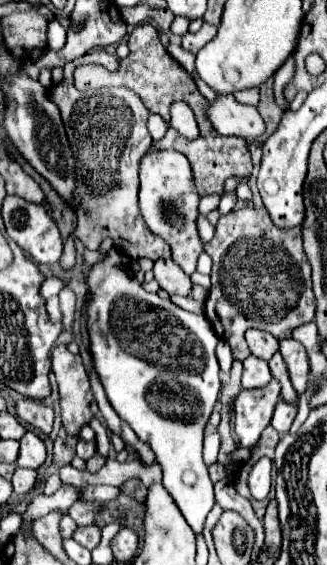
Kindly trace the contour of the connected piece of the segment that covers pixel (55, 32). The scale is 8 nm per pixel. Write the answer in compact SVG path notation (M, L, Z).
M52 21L48 25L48 49L58 51L64 43L66 43L66 29L58 21Z

